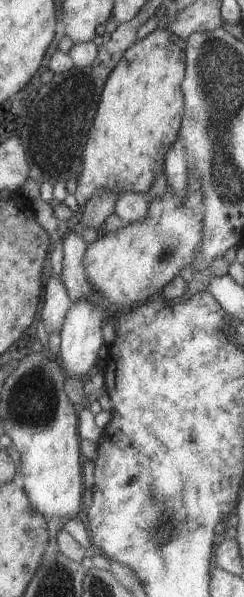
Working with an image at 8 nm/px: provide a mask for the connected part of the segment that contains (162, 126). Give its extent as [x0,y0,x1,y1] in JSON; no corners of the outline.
[75,23,187,207]

